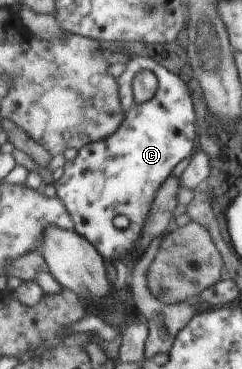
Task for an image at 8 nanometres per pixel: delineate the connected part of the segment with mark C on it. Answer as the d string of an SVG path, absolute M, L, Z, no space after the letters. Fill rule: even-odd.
M133 56L124 64L126 69L120 77L116 78L119 103L123 110L122 124L117 131L110 135L110 138L84 145L78 150L74 159L66 160L62 177L52 184L56 188L56 197L64 203L69 218L73 221L73 231L89 245L92 245L103 260L111 263L112 260L119 259L130 265L131 251L147 217L150 201L153 201L156 189L170 176L176 163L180 163L182 159L192 153L196 131L194 131L194 111L192 111L188 91L176 75L166 71L151 57ZM142 69L150 69L156 75L158 89L152 99L141 105L134 105L130 83L132 83L132 77ZM117 215L124 215L128 218L129 223L126 229L116 229L112 225L112 219Z

